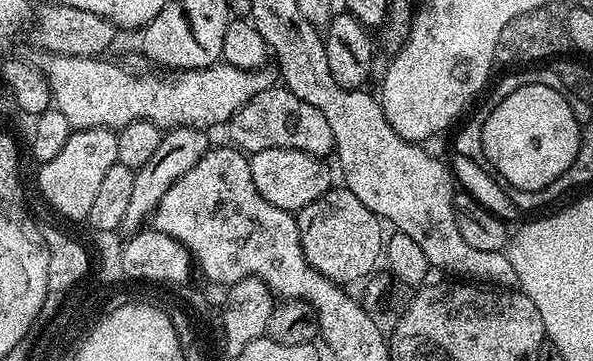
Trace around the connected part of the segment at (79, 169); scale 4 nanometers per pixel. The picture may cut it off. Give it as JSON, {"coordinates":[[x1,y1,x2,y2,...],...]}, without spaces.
{"coordinates":[[80,128,72,131,71,137,65,142,65,146,61,146,61,152,57,154,53,163,42,165,38,170,39,172,39,188,43,191,43,196,51,204,59,204,62,200,76,200,75,212,80,218,86,217,87,211,91,208,93,198,97,198,97,190,101,190,101,181,105,179,105,170,109,170,109,166,119,163,117,158,117,135,112,129,109,128]]}

